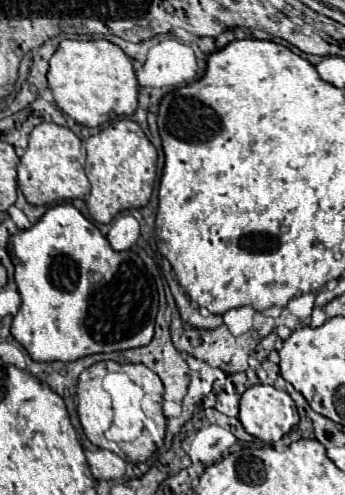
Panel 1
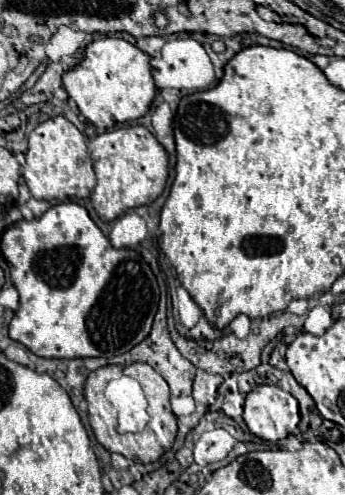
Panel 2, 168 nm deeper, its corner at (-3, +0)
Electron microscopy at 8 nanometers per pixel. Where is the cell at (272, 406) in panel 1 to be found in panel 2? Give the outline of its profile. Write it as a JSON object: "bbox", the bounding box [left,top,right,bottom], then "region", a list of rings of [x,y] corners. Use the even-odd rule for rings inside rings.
{"bbox":[243,385,299,443],"region":[[[257,385],[245,399],[243,419],[253,435],[277,443],[299,425],[299,403],[277,385]]]}

